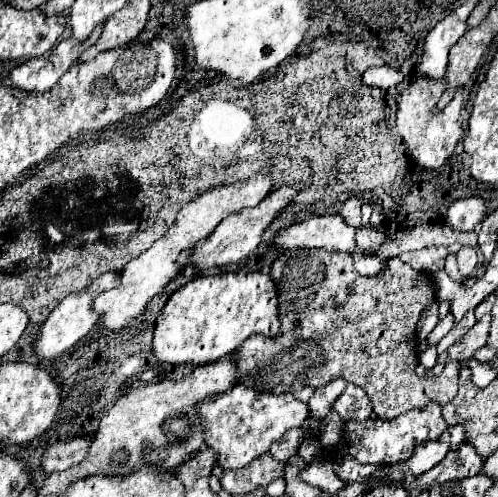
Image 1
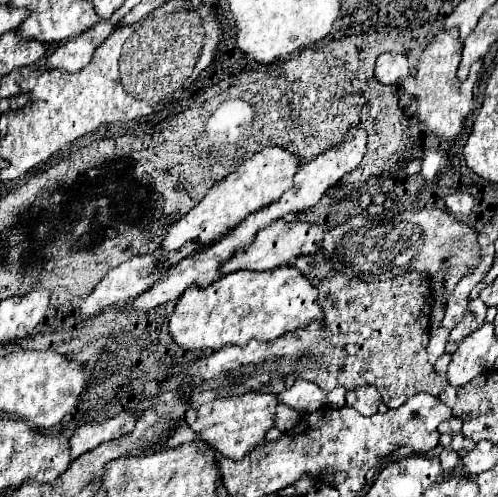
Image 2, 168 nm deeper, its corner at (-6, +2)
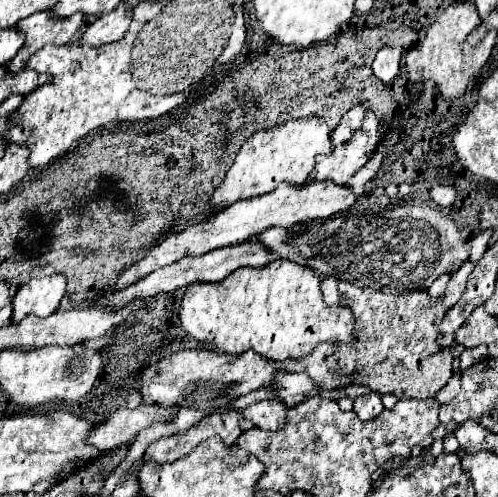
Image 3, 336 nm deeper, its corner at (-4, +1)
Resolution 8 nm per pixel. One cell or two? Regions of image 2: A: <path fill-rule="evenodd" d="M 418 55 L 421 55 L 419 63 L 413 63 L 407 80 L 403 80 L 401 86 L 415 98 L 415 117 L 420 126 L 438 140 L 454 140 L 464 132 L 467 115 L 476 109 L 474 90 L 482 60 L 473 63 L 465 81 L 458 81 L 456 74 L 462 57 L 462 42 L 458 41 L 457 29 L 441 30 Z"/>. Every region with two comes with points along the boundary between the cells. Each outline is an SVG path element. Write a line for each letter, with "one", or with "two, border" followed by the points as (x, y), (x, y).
A: one

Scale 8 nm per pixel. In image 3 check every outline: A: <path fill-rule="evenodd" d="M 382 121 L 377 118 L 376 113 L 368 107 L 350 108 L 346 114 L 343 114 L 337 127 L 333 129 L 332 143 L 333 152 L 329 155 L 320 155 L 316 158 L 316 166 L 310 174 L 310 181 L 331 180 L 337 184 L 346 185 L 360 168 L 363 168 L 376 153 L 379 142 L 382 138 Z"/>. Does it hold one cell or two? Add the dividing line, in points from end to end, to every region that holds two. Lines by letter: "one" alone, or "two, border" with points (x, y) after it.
A: one

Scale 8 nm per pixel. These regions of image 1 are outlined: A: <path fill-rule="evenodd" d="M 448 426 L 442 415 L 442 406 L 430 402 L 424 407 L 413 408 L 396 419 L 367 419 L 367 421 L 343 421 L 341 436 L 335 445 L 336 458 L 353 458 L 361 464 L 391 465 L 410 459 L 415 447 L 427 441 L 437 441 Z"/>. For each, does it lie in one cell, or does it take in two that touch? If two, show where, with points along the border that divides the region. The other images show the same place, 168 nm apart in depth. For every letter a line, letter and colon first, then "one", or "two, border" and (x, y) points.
A: one

